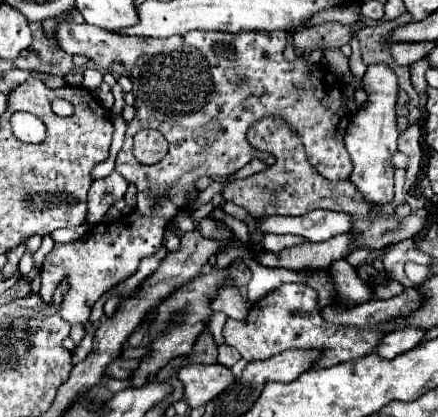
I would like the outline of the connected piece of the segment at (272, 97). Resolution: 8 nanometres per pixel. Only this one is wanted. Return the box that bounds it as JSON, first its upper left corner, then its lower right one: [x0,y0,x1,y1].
[39,22,351,324]

